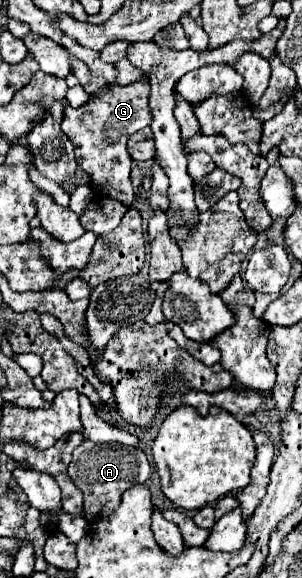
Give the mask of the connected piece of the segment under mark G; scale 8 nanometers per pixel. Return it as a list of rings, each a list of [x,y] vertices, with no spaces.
[[[147,74],[141,76],[139,82],[129,86],[111,86],[103,96],[91,98],[91,102],[83,108],[71,108],[67,104],[65,118],[63,118],[63,132],[71,140],[75,148],[77,164],[89,174],[93,192],[99,198],[115,198],[123,204],[133,202],[133,188],[129,180],[131,170],[131,156],[127,152],[127,140],[137,130],[151,124],[151,110],[149,110],[149,78]]]

